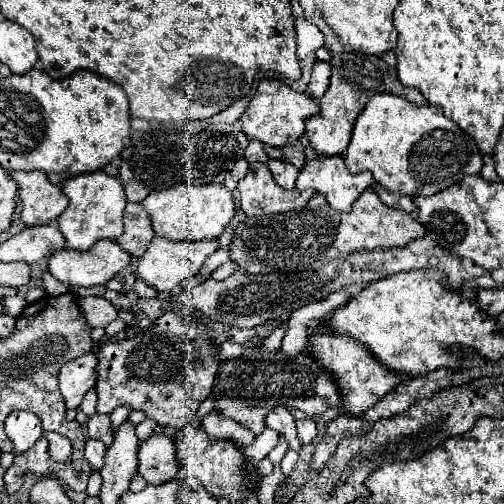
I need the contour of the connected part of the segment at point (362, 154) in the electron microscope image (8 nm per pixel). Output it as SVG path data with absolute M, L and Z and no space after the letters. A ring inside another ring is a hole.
M394 94L370 98L354 124L344 160L350 174L370 170L386 190L406 196L432 196L460 182L466 174L480 174L482 168L482 154L476 142L448 120L442 108L416 106Z

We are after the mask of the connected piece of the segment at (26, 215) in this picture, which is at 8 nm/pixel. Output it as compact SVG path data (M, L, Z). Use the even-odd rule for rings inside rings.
M14 172L22 200L22 222L26 226L50 224L68 208L68 198L62 188L52 184L44 172Z

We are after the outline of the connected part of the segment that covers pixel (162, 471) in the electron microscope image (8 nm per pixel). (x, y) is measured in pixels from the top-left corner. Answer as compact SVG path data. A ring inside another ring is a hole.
M152 434L138 448L138 474L148 484L164 484L178 476L176 446L164 434Z

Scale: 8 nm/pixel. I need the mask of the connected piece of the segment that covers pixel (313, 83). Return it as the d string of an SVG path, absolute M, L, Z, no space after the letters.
M316 60L314 70L312 70L312 78L310 78L310 84L308 84L310 96L316 98L316 100L322 98L328 84L330 84L330 64L322 62L322 60Z

